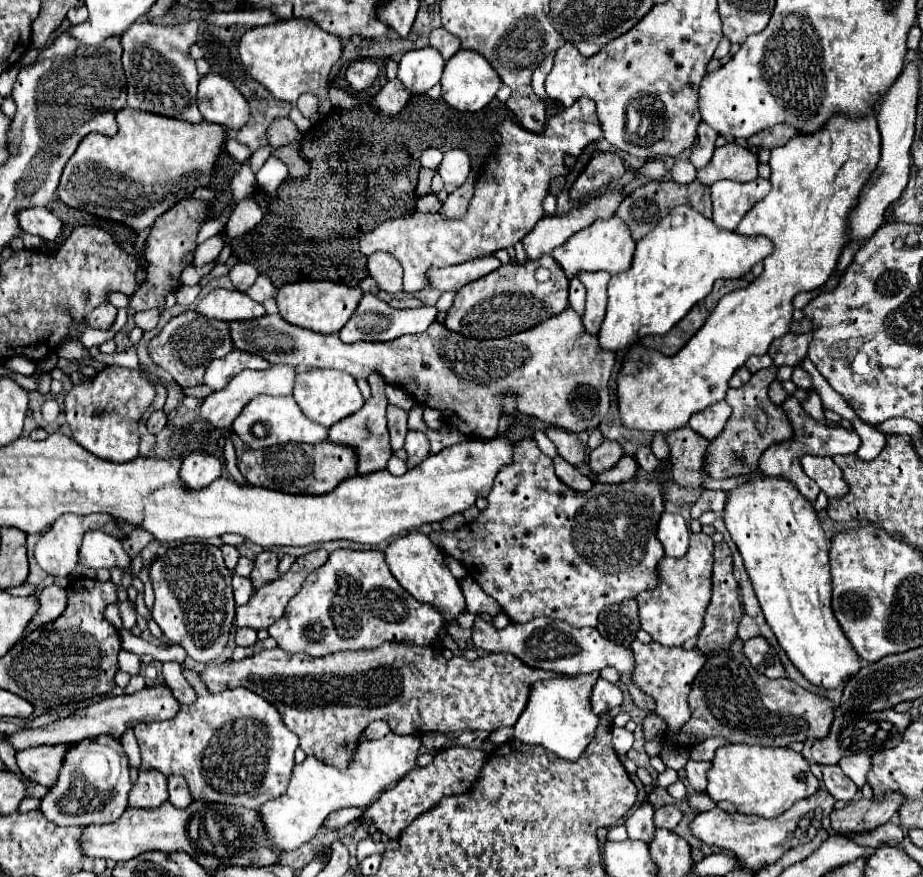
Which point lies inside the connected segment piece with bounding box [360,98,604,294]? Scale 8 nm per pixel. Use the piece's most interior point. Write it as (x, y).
(508, 201)

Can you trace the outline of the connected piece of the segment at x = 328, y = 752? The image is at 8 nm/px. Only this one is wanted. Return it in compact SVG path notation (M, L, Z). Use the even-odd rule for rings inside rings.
M382 644L374 650L360 652L338 652L322 658L312 658L306 654L288 654L282 648L264 650L256 656L240 661L228 660L224 664L208 664L200 674L210 692L222 692L228 688L244 686L258 696L266 698L280 716L284 724L300 738L300 748L308 756L316 756L324 764L334 768L346 768L350 756L356 750L358 736L372 720L386 720L396 734L422 736L428 732L462 732L462 730L486 730L494 732L502 726L514 726L526 708L532 684L546 678L556 678L562 674L542 672L540 668L524 666L522 660L510 654L486 654L476 662L466 658L444 660L440 650L432 646L406 646L406 644Z

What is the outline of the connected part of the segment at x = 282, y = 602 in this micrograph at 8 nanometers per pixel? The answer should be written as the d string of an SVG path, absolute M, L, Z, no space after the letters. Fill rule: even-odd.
M314 550L314 552L310 552L310 554L306 554L306 556L300 556L300 558L296 558L296 562L292 564L292 568L282 576L282 578L278 578L278 580L274 580L274 584L266 584L266 586L262 586L260 590L256 590L254 594L252 594L252 598L250 598L250 602L248 604L244 604L244 606L238 606L238 612L236 612L236 628L242 628L242 626L250 626L250 628L256 628L256 630L260 630L260 628L268 628L270 624L274 624L278 618L282 618L282 614L284 614L284 608L286 608L286 604L290 602L290 598L300 590L300 586L304 584L304 580L306 580L306 576L312 572L312 570L316 570L316 568L320 568L324 562L326 562L326 558L328 558L328 552L326 550Z

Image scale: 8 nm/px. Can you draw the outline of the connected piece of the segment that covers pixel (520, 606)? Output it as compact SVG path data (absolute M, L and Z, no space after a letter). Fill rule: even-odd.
M522 438L520 442L514 444L514 464L508 464L506 468L498 470L498 476L494 478L490 496L486 496L488 506L484 512L480 512L480 516L472 522L468 522L466 526L454 530L454 532L430 532L430 540L442 548L444 554L456 558L462 562L462 566L466 568L466 572L480 584L480 588L492 596L502 608L504 612L518 624L530 622L532 618L538 616L548 616L548 618L558 618L568 622L574 628L584 628L584 626L596 626L598 624L598 614L602 608L610 606L610 604L618 604L626 598L634 598L638 592L646 590L646 588L654 588L658 584L658 574L656 574L656 566L658 560L664 556L664 548L656 538L656 524L660 520L660 514L664 512L664 500L662 500L662 492L660 492L660 482L664 480L664 476L656 476L654 480L650 480L650 476L634 476L634 480L628 480L626 484L598 484L594 482L594 486L588 492L574 492L570 488L566 488L566 484L562 484L556 474L554 474L554 466L552 460L542 454L542 450L538 448L534 438Z

